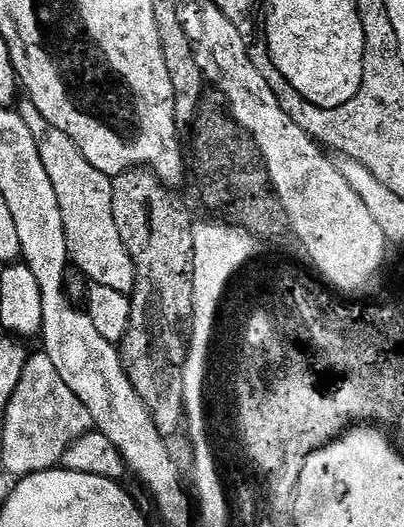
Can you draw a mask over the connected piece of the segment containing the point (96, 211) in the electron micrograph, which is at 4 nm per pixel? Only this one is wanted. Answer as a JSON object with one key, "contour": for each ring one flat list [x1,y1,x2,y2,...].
{"contour":[[20,98,17,110,25,125,29,125,29,133,33,133,33,141,37,141,37,153,41,153,41,165,45,165,45,173,49,173,49,181,53,181,53,193,57,193,57,205,65,225,70,262,74,266,76,263,80,267,76,268,91,283,119,287,127,247,121,241,121,233,117,233,117,221,113,221,112,176,93,169,77,145,73,145,73,141,69,141,61,129,53,129,53,125,49,125,49,121,37,113,37,105,33,105,30,99]]}

